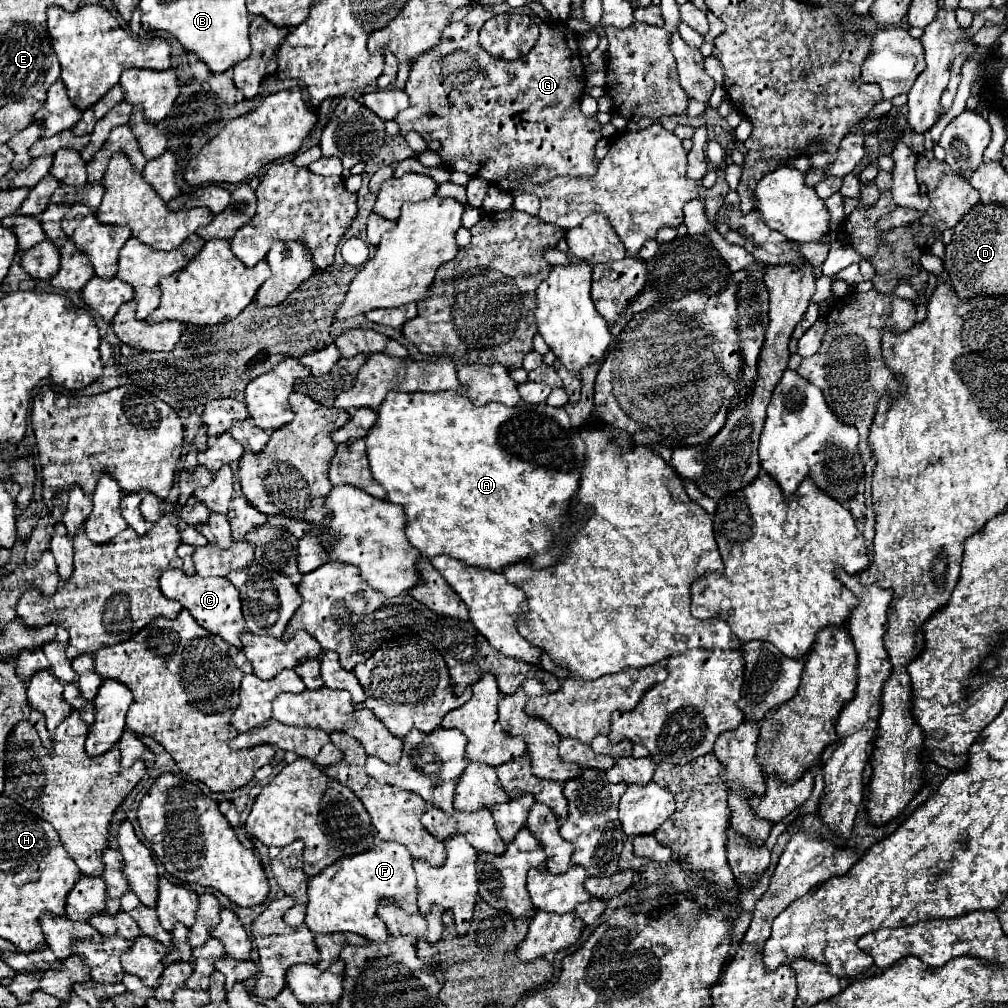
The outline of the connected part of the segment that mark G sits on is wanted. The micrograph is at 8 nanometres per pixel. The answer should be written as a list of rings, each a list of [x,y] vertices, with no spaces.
[[[472,8],[464,20],[446,26],[442,40],[436,48],[422,54],[412,64],[410,78],[406,82],[410,106],[396,118],[400,124],[400,132],[406,134],[408,130],[418,130],[418,134],[426,142],[440,142],[442,148],[438,150],[438,154],[448,170],[458,170],[482,178],[494,186],[500,186],[500,190],[506,194],[512,194],[526,184],[536,186],[540,182],[548,182],[556,176],[594,176],[598,170],[594,148],[602,138],[602,124],[596,120],[596,116],[586,118],[580,112],[586,72],[578,50],[576,32],[572,32],[562,22],[540,22],[540,38],[536,46],[530,50],[528,56],[514,62],[502,62],[502,59],[484,52],[480,46],[472,46],[470,50],[466,50],[466,42],[462,42],[462,46],[454,46],[454,42],[450,42],[478,40],[480,26],[484,26],[484,22],[492,16],[496,16],[494,8]]]

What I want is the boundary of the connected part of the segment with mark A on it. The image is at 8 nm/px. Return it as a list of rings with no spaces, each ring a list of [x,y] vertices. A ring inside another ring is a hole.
[[[390,392],[382,406],[378,408],[378,420],[372,426],[372,430],[366,436],[366,446],[368,446],[368,460],[370,460],[370,470],[376,482],[380,482],[386,492],[388,500],[394,504],[400,504],[406,512],[408,526],[406,526],[406,536],[414,548],[420,550],[422,556],[434,558],[438,554],[446,554],[450,558],[456,558],[468,566],[480,568],[480,570],[492,570],[492,572],[502,572],[510,564],[518,562],[530,562],[534,568],[544,570],[562,560],[562,556],[568,552],[562,548],[562,540],[568,540],[572,534],[568,532],[568,526],[576,522],[572,516],[572,498],[578,492],[578,480],[582,474],[582,466],[586,462],[586,444],[580,438],[580,430],[570,424],[570,418],[564,408],[552,408],[548,404],[526,404],[520,402],[514,408],[502,406],[502,404],[488,404],[488,406],[474,406],[466,396],[458,392]]]

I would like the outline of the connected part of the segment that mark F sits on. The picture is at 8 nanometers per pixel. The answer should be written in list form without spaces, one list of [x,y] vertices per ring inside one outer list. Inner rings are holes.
[[[378,842],[364,854],[334,862],[308,882],[306,926],[314,934],[354,932],[372,942],[386,940],[388,930],[378,918],[380,900],[392,900],[408,914],[418,912],[418,890],[412,862],[414,858],[406,846],[398,842]]]

